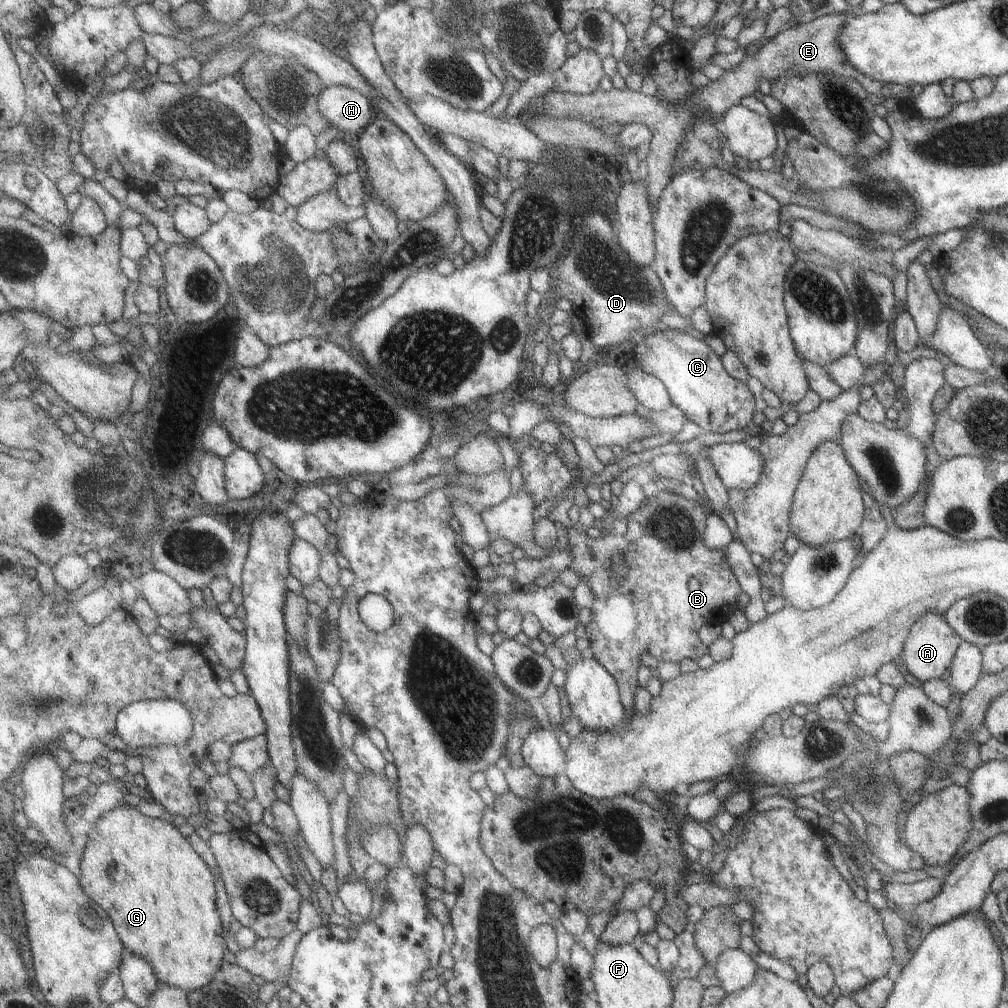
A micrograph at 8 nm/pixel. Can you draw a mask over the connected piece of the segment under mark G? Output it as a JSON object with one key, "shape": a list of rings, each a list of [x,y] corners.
{"shape":[[[118,805],[112,812],[105,814],[89,832],[87,848],[82,854],[81,868],[83,874],[81,876],[81,883],[88,896],[91,896],[110,913],[116,928],[119,930],[119,935],[124,941],[125,948],[150,961],[150,964],[153,964],[154,970],[162,983],[182,987],[191,993],[192,991],[198,991],[199,989],[208,987],[216,980],[219,980],[217,975],[221,972],[224,958],[226,958],[226,952],[230,951],[228,950],[228,946],[226,946],[224,921],[221,910],[218,908],[218,888],[216,888],[216,878],[214,878],[215,868],[210,868],[208,866],[209,862],[206,862],[206,859],[201,854],[198,854],[198,851],[190,842],[188,832],[188,829],[173,826],[170,822],[144,816],[142,812],[134,810],[134,807]]]}

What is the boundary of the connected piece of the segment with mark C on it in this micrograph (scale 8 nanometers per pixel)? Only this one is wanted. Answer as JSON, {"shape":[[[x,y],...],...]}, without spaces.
{"shape":[[[668,327],[637,338],[635,343],[631,352],[643,366],[641,369],[662,381],[672,404],[687,416],[688,421],[699,425],[707,433],[742,430],[753,422],[755,396],[746,381],[732,378],[726,372],[721,358],[704,339],[696,339],[688,332]]]}

